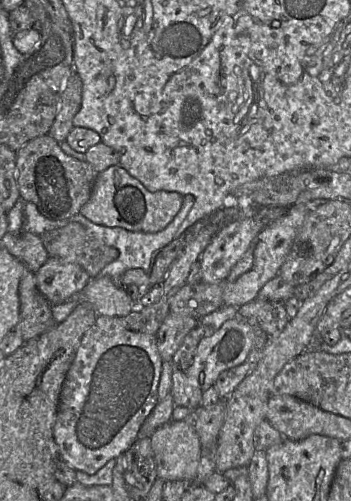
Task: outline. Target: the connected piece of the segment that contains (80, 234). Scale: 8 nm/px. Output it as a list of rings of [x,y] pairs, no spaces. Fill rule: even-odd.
[[[77,222],[47,231],[40,237],[49,257],[79,265],[90,278],[97,277],[119,256],[117,248],[94,238]]]

